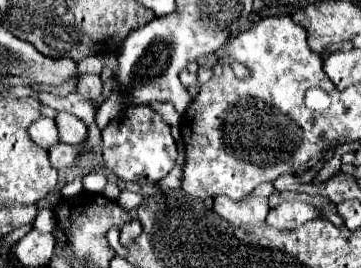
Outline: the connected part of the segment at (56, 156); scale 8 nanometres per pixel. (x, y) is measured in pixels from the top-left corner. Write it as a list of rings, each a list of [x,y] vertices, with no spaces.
[[[60,143],[56,145],[54,149],[50,149],[50,163],[56,167],[56,169],[68,169],[74,165],[76,157],[80,155],[84,147],[80,145],[66,145],[66,143]]]

